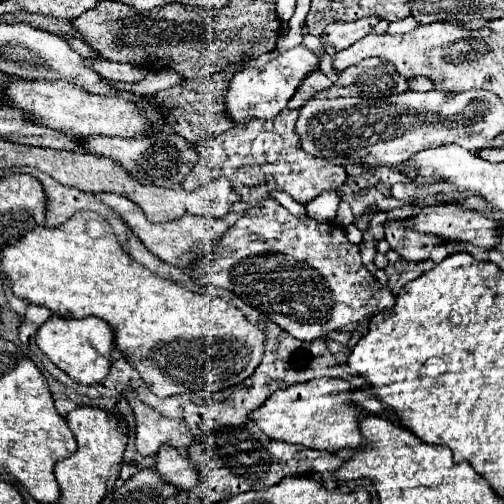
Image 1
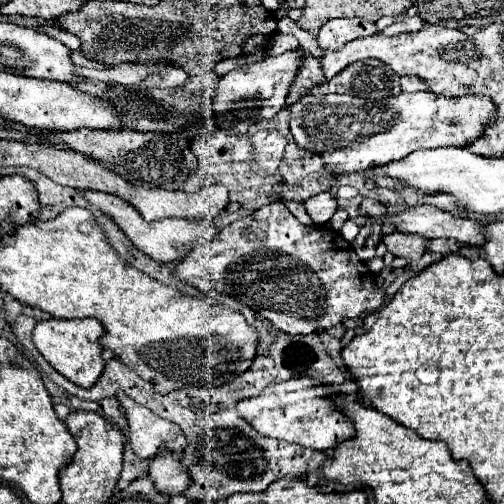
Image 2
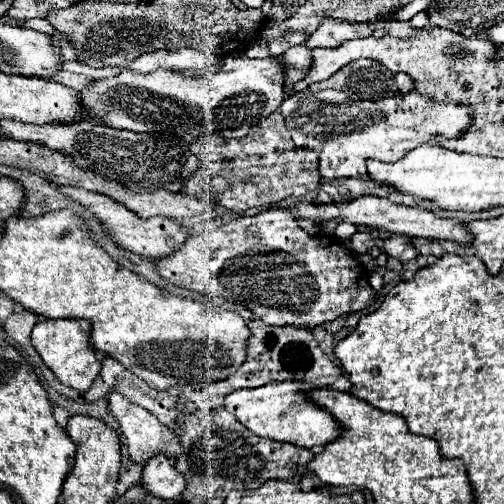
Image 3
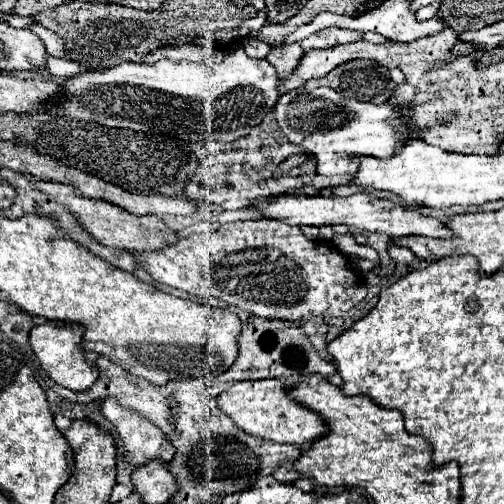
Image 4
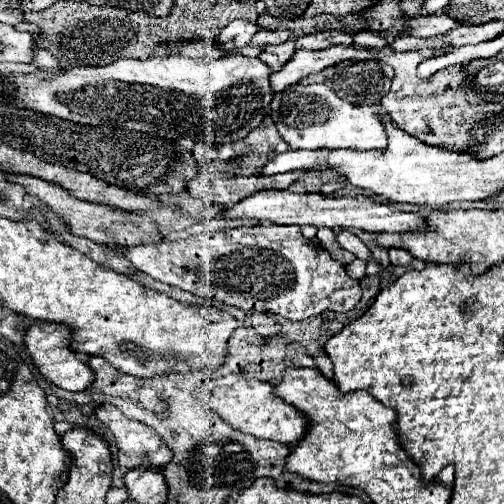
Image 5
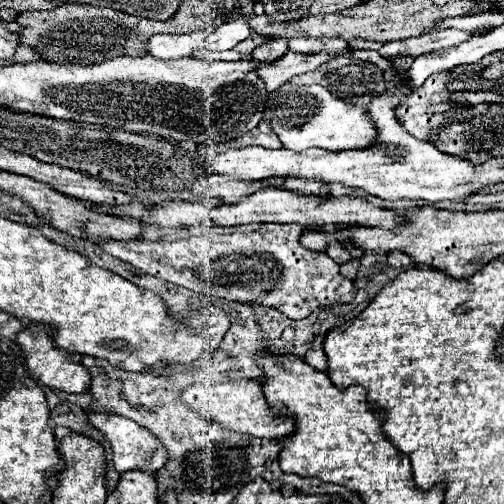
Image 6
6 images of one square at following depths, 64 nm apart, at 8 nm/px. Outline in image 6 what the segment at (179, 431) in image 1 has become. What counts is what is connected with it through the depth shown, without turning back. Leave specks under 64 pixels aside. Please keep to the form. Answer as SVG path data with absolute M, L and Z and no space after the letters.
M90 414L90 424L104 434L104 438L110 442L112 448L112 462L114 470L124 474L128 470L140 470L146 474L156 474L168 460L168 454L164 452L162 444L156 442L154 436L136 422L122 418L122 416L102 416L102 414Z

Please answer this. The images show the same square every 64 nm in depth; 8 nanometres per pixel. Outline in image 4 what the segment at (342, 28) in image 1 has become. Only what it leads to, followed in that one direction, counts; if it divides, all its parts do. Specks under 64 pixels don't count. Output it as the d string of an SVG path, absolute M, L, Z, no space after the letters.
M324 28L300 42L304 50L312 48L332 48L336 44L348 44L348 42L358 42L362 38L362 32L352 32L352 30L342 30L342 28Z

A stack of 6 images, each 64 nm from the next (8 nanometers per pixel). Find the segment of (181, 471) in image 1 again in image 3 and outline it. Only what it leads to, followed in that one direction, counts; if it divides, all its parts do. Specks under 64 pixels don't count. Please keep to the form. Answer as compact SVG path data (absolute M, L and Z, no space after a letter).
M154 456L146 462L144 470L142 470L142 480L140 486L152 494L154 498L162 498L162 500L174 500L182 494L182 490L186 488L184 478L176 472L174 468L174 460L170 460L168 456Z

